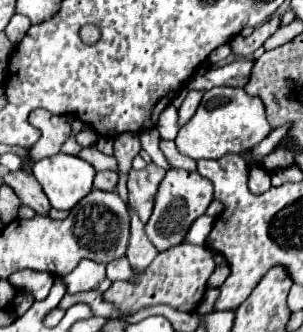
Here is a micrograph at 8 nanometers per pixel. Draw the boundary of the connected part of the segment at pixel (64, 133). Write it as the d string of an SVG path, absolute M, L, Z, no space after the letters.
M35 109L29 115L29 122L41 132L41 137L32 148L32 162L54 156L60 152L62 144L70 138L72 128L64 116L54 116L44 109Z

